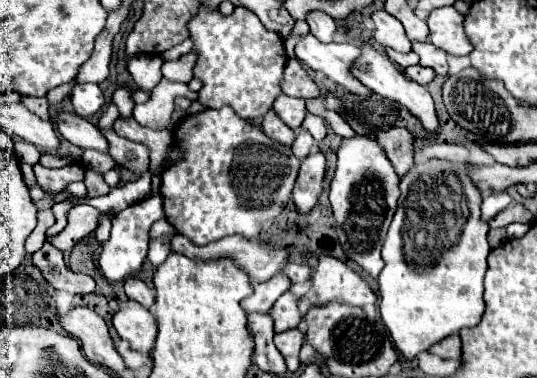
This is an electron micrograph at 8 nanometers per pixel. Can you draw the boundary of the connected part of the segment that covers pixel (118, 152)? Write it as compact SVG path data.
M103 131L103 135L109 141L109 155L117 161L119 167L125 167L139 177L149 169L149 151L145 145L127 141L113 131Z

